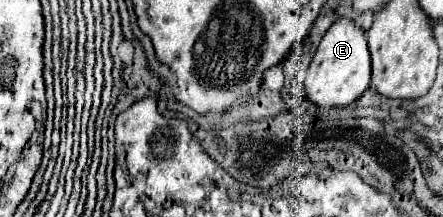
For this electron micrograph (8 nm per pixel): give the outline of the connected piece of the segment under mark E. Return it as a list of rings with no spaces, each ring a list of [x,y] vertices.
[[[339,18],[321,38],[317,52],[307,68],[305,78],[305,96],[323,106],[347,106],[355,102],[367,88],[371,78],[371,62],[367,50],[367,34],[351,18]]]

